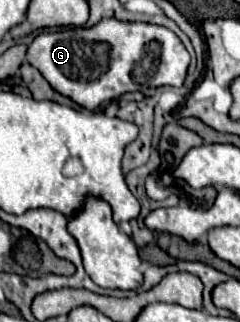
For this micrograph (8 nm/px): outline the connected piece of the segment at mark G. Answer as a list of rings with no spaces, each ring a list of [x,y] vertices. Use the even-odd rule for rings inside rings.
[[[101,19],[89,29],[77,27],[37,35],[27,49],[27,61],[47,77],[47,83],[57,93],[63,93],[83,109],[97,109],[103,101],[111,101],[127,91],[163,85],[181,87],[191,59],[181,39],[167,27]]]

